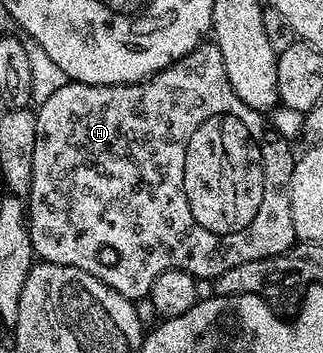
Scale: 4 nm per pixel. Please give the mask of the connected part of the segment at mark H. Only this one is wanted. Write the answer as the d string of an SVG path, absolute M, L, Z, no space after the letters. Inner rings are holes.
M205 40L194 48L182 60L159 70L142 82L130 84L82 84L68 81L50 100L39 103L36 110L38 136L34 140L34 176L30 192L26 196L26 221L32 249L35 257L42 262L53 262L59 266L77 266L90 272L102 284L114 288L129 300L147 298L152 293L154 280L162 276L164 270L185 270L193 278L211 278L215 280L222 272L238 268L238 264L250 264L250 260L273 258L285 254L296 245L298 239L294 232L294 220L290 212L290 184L294 154L288 151L289 143L276 133L259 110L250 108L238 100L234 88L230 88L226 68L222 64L222 52L215 41ZM75 190L84 190L80 194L80 206L75 202ZM114 248L117 260L111 265L102 264L99 250Z

